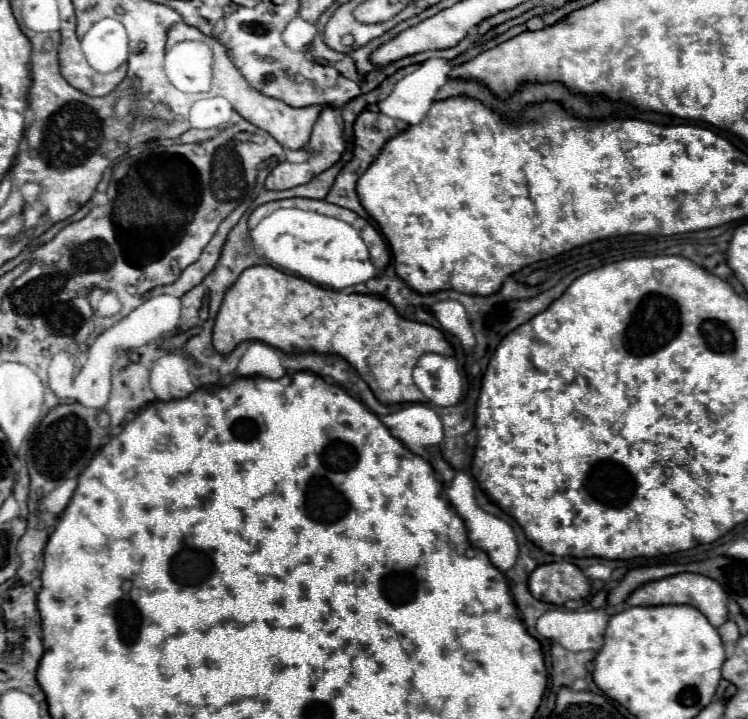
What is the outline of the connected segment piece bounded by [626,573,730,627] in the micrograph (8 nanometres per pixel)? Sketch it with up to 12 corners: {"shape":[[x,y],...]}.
{"shape":[[678,573],[636,589],[630,607],[690,605],[720,627],[728,595],[698,573]]}

